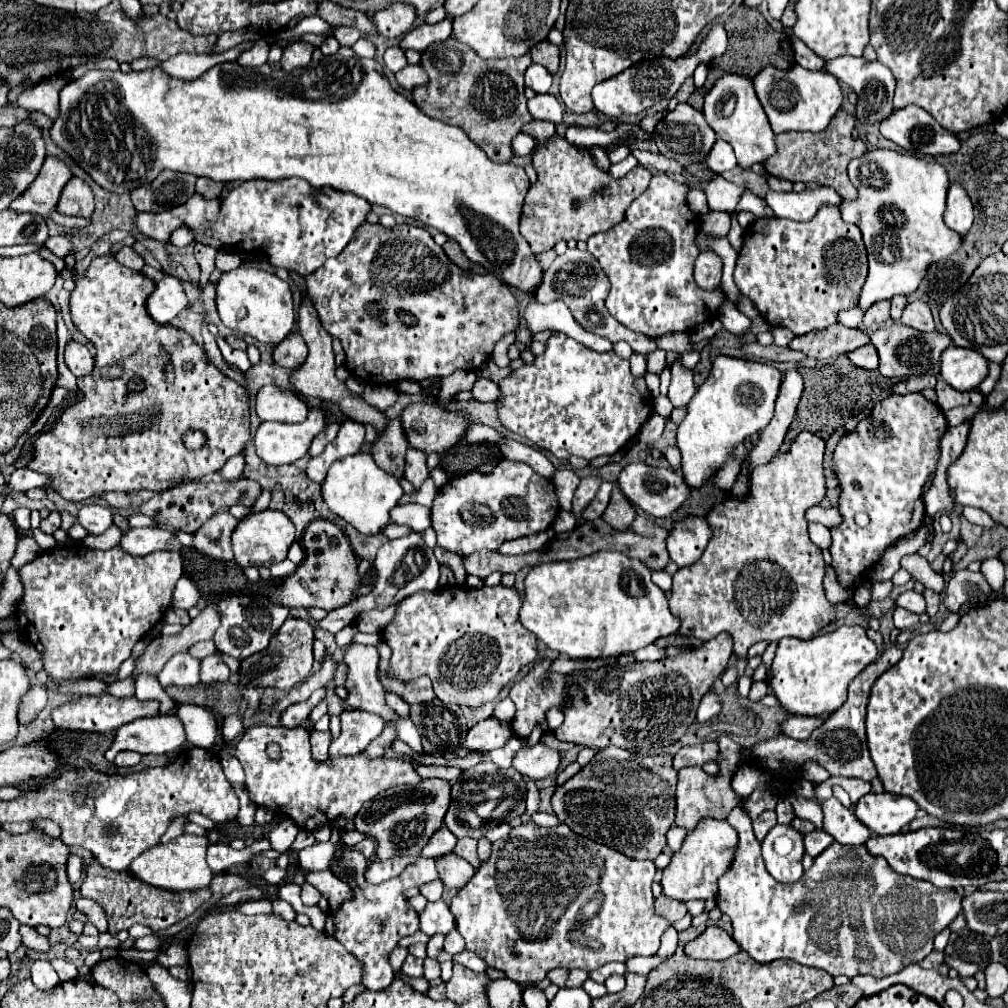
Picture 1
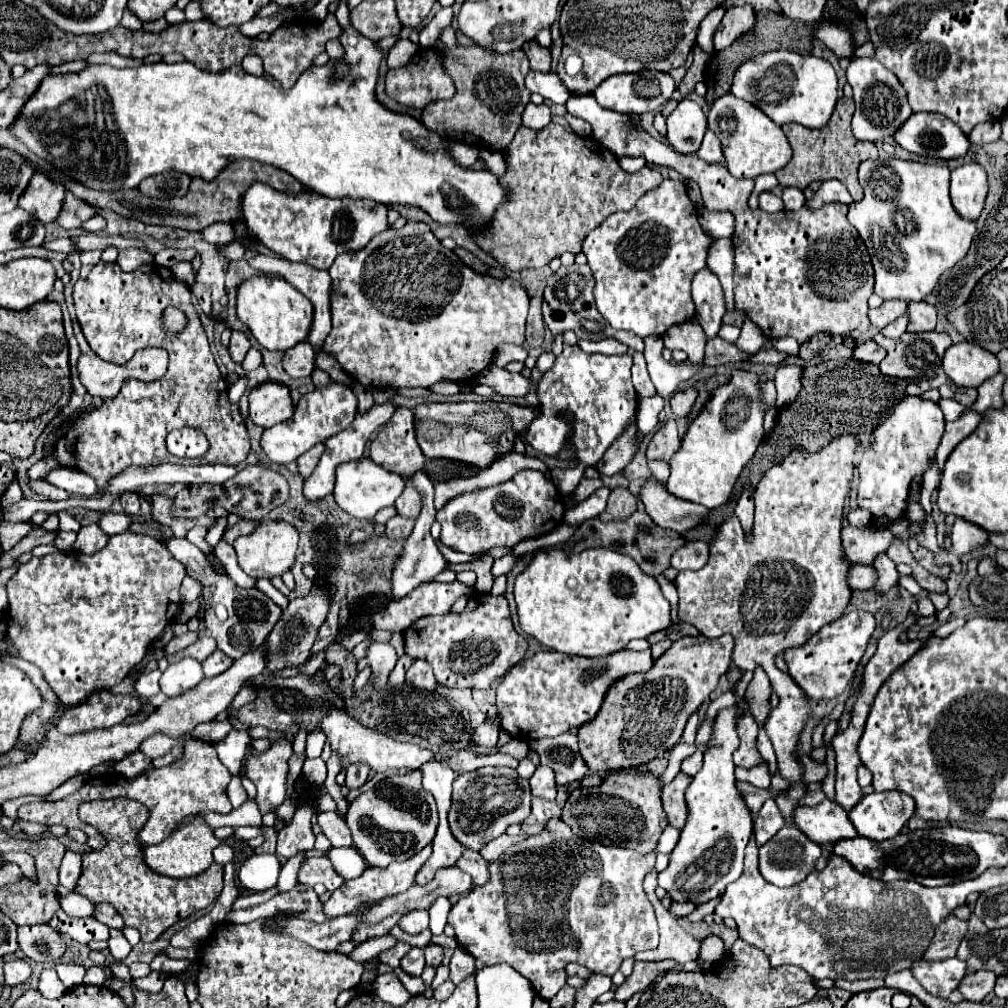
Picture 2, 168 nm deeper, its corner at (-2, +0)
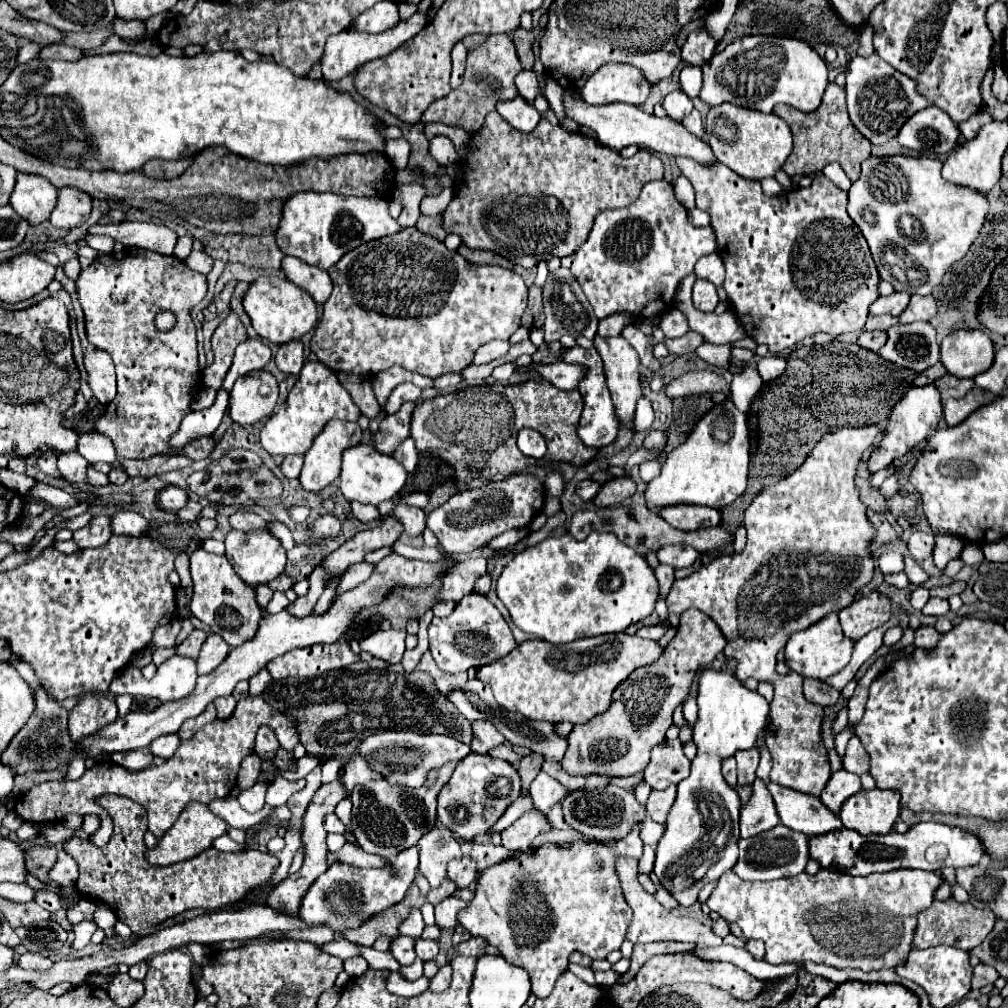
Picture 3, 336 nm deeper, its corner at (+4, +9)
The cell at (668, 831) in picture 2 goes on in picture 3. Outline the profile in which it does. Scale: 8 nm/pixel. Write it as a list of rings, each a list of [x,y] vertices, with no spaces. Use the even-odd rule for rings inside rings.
[[[650,817],[642,823],[642,829],[640,829],[640,839],[646,843],[646,845],[656,845],[660,841],[660,835],[664,833],[664,825],[662,823],[656,823],[652,821]]]

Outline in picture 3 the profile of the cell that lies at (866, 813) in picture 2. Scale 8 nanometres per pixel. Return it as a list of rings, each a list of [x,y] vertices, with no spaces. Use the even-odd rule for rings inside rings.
[[[862,789],[860,793],[852,795],[848,801],[844,801],[840,819],[846,829],[856,829],[858,833],[890,833],[894,827],[894,821],[900,815],[900,795],[892,791],[882,791],[882,789],[872,789],[866,791]]]

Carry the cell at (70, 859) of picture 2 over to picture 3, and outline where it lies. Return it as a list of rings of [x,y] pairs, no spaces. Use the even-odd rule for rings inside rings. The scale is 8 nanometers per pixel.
[[[58,851],[58,863],[50,871],[50,879],[60,887],[70,887],[70,885],[74,885],[76,877],[78,877],[76,861],[72,861],[72,857],[68,857],[68,853]]]

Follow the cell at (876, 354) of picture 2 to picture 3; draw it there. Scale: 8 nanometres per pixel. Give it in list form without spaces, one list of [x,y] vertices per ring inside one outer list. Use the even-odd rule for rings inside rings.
[[[864,331],[858,337],[858,345],[864,349],[870,349],[870,351],[878,351],[886,343],[886,339],[888,339],[886,331]]]

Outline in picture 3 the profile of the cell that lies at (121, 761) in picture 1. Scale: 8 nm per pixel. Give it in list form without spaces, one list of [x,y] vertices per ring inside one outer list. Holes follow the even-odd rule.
[[[148,747],[144,749],[134,749],[134,751],[120,751],[120,753],[112,753],[110,759],[130,771],[140,771],[144,767],[150,767],[152,765],[152,751]]]

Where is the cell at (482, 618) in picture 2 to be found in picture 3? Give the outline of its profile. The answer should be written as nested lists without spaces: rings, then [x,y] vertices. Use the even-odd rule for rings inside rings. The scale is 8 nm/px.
[[[470,593],[462,601],[458,601],[452,615],[444,619],[434,617],[428,627],[428,635],[430,635],[430,653],[436,665],[446,673],[478,669],[482,665],[502,659],[516,647],[514,635],[504,617],[500,615],[500,611],[484,595],[476,593]]]

